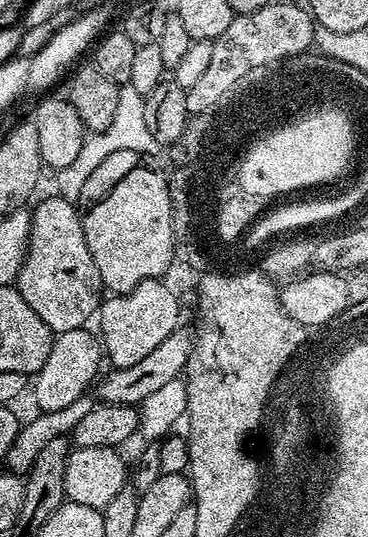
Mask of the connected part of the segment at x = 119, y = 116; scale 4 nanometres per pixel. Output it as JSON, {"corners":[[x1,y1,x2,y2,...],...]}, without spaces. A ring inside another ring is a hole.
{"corners":[[128,84,121,86,121,95,119,96,119,108,115,108,115,120,106,130,99,130,90,133,85,139,83,148,79,151,79,156,75,156,75,161,67,164,67,168,56,171,57,178,56,193,71,203,76,203,83,189,83,184,87,181,87,176,103,163,111,153,130,149,142,156,158,153,159,147,155,136,151,136,151,128,147,128,145,119,145,99,135,88]]}

